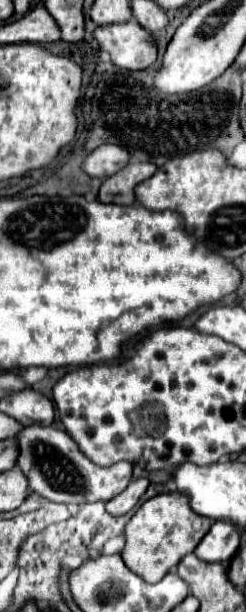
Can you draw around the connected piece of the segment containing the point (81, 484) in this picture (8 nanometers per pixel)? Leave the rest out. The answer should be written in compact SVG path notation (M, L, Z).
M32 424L24 426L22 432L16 436L18 442L18 460L16 466L22 470L22 474L28 478L28 488L52 502L62 502L62 504L84 504L84 502L94 502L102 500L108 502L116 494L126 488L126 484L132 478L132 464L122 460L112 466L98 466L90 458L86 458L80 450L78 444L62 430L56 430L54 426L42 426L42 424Z

